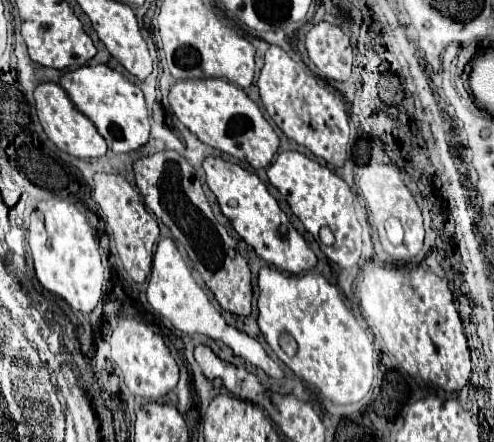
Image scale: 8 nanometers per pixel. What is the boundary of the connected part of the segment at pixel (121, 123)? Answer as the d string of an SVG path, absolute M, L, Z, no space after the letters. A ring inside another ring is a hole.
M86 64L64 72L60 78L60 86L66 90L74 106L94 122L112 152L132 152L148 142L150 122L144 94L120 72L112 70L106 64Z

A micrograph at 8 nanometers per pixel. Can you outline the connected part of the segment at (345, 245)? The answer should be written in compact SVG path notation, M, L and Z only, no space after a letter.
M282 152L268 168L268 180L272 186L280 190L280 194L290 204L294 216L300 218L304 228L318 240L318 230L322 226L328 226L332 234L336 236L336 242L332 248L326 248L326 256L336 262L340 268L352 268L360 254L362 254L362 226L354 212L352 202L352 190L348 184L328 170L326 166L320 166L316 160L304 156L302 152Z

